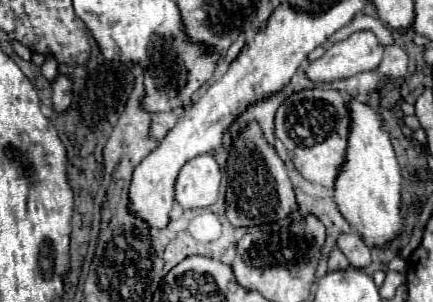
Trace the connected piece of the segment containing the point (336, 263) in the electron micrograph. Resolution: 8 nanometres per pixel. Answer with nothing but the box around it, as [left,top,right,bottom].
[329,246,345,270]

